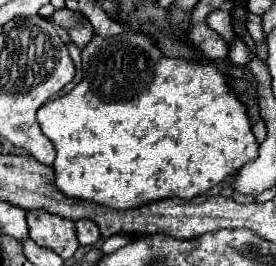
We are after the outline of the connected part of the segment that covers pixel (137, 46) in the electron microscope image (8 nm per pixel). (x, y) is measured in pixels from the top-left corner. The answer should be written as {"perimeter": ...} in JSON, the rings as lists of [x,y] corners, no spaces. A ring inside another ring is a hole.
{"perimeter":[[[119,33],[111,37],[93,35],[81,51],[81,63],[81,83],[37,111],[41,131],[57,149],[55,183],[67,197],[95,201],[111,209],[133,209],[165,197],[189,201],[257,157],[259,143],[251,133],[247,109],[229,93],[225,73],[221,73],[221,65],[229,63],[227,59],[177,61],[177,57],[165,57],[151,37]]]}

